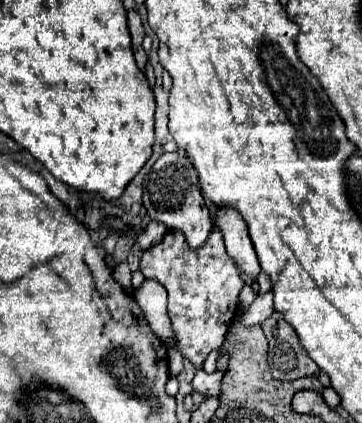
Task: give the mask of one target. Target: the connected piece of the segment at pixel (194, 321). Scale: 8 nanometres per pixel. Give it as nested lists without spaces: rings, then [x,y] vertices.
[[[214,226],[210,238],[196,250],[186,244],[182,232],[170,230],[160,244],[144,250],[140,270],[146,278],[156,278],[168,288],[168,316],[178,338],[174,348],[192,364],[202,366],[206,356],[222,346],[244,288],[240,268],[226,254],[220,230]]]

